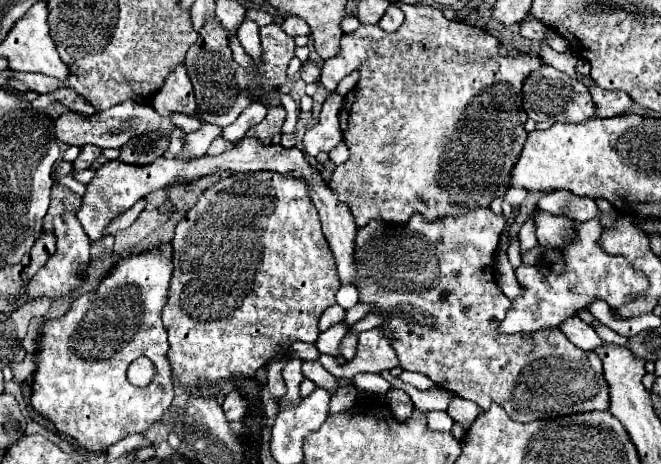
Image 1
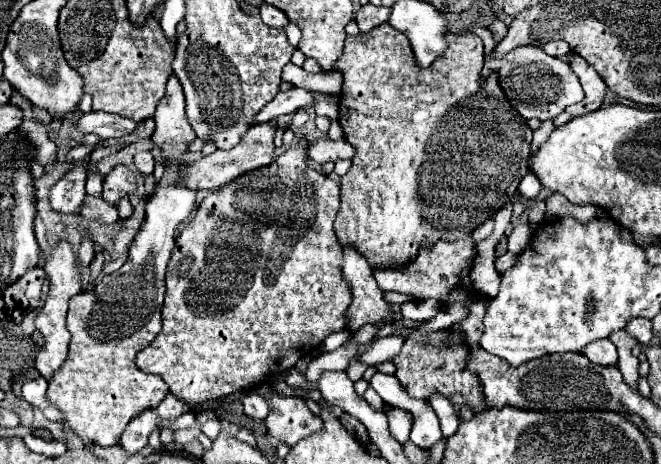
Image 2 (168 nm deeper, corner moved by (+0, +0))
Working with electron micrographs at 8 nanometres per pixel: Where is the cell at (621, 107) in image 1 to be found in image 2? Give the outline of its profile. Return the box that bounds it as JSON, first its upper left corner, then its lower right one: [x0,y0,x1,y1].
[554,52,606,128]

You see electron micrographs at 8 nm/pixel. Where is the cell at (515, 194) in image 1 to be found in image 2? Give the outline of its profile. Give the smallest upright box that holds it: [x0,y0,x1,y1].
[518,172,542,198]

